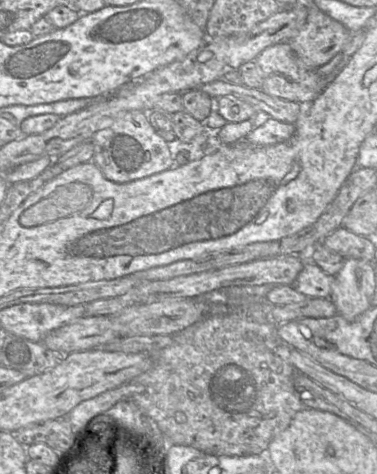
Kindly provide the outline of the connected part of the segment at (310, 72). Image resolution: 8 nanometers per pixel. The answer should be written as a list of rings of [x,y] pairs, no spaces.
[[[281,42],[267,47],[256,58],[263,77],[261,90],[271,96],[294,102],[313,101],[324,90],[326,80],[316,69],[307,67],[294,53],[288,42]]]

